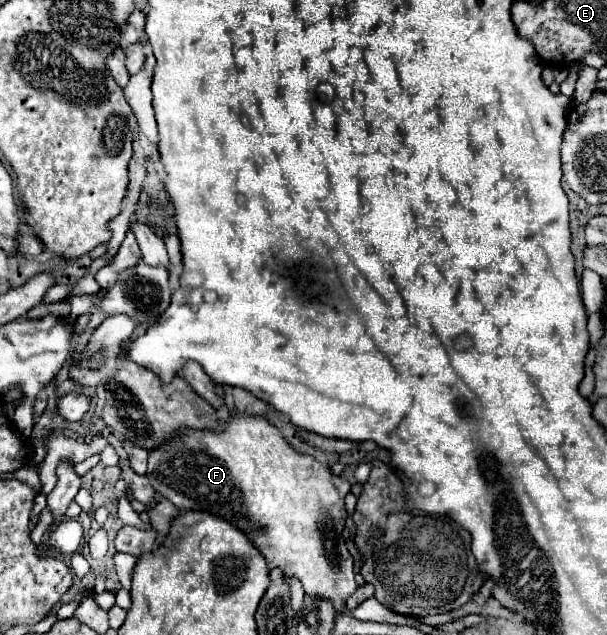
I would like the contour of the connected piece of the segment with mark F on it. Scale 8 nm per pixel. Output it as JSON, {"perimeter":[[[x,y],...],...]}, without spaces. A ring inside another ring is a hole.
{"perimeter":[[[241,411],[229,415],[231,417],[223,423],[221,431],[183,429],[165,445],[151,449],[147,477],[153,489],[169,499],[179,511],[199,509],[231,521],[247,533],[247,537],[263,553],[269,567],[281,567],[285,577],[297,577],[307,595],[331,597],[335,611],[341,613],[347,597],[357,589],[353,557],[343,539],[343,517],[347,517],[343,499],[351,485],[315,457],[297,453],[285,441],[281,431],[263,415],[247,415]]]}

